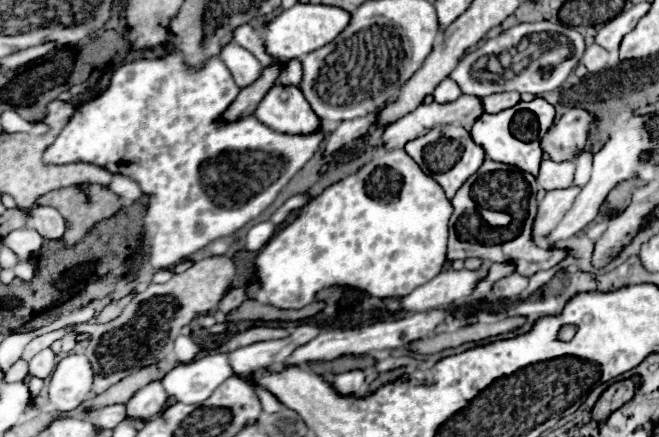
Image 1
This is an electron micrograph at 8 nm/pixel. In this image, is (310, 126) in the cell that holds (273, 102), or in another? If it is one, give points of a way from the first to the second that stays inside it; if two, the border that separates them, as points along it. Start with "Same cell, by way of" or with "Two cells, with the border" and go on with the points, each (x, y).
Same cell, by way of (288, 121)

